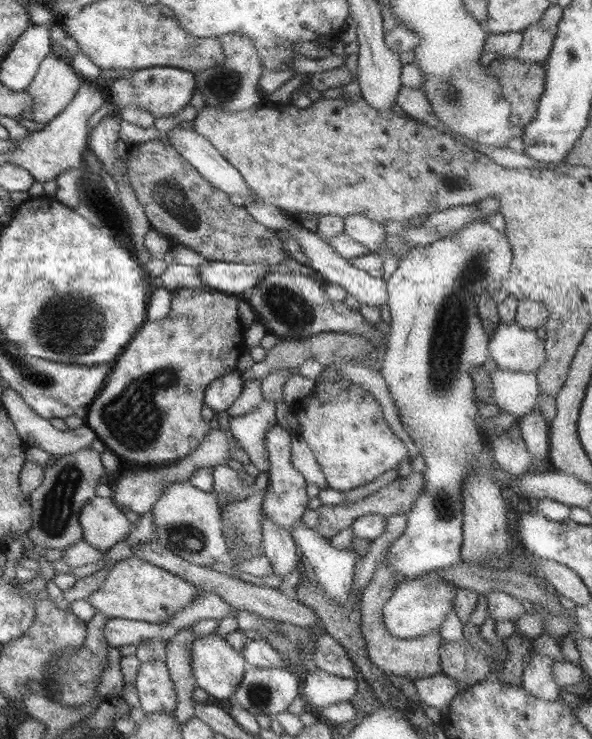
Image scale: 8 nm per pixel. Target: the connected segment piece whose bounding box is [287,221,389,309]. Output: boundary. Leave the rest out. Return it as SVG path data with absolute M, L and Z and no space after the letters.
M296 221L297 227L290 227L287 230L300 244L302 250L305 252L308 260L310 260L310 266L321 274L328 284L340 284L343 286L350 296L354 296L360 304L368 304L368 306L376 306L379 308L384 304L389 304L389 292L387 289L387 282L381 278L381 275L375 275L367 273L366 271L357 269L350 264L348 259L341 257L334 249L320 238L318 235L314 235L314 232L305 228L302 223Z

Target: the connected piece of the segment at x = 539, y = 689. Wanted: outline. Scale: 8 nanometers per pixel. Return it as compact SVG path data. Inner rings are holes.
M530 640L529 656L527 663L523 666L523 686L532 696L539 699L551 701L559 700L561 687L556 683L552 673L554 658L535 650L533 641Z

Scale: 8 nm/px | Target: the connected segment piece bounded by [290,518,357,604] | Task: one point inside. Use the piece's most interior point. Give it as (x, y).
(334, 568)

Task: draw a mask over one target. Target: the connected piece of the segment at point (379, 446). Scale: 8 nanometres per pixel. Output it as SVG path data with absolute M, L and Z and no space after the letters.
M350 380L316 384L312 395L302 403L304 412L296 412L300 421L298 436L310 447L329 489L350 491L374 482L384 471L396 469L404 459L411 462L406 445L386 423L382 406L370 392Z

